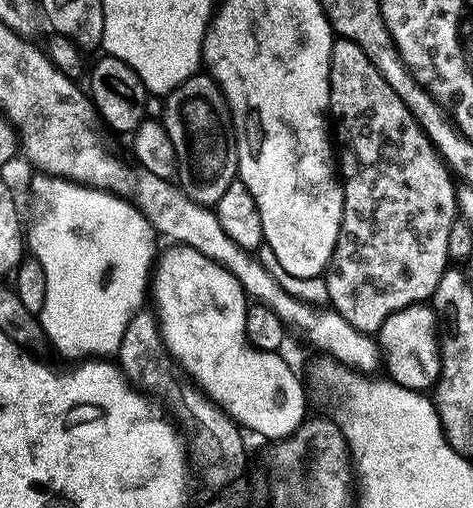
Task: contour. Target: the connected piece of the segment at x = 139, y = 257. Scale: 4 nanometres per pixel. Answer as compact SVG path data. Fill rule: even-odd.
M41 175L31 183L30 189L34 192L34 201L38 204L39 213L35 215L34 222L29 222L24 233L24 241L28 246L28 253L33 260L38 261L44 273L44 305L40 314L42 332L47 342L54 344L58 353L63 353L70 359L106 359L117 354L120 347L120 339L124 339L124 327L128 327L128 319L137 313L143 306L142 299L148 295L148 280L152 275L152 266L156 261L154 253L154 241L156 234L148 219L140 212L137 205L131 203L125 197L119 197L116 193L108 193L104 189L93 189L90 185L81 185L77 181L70 181L64 177L55 175Z

